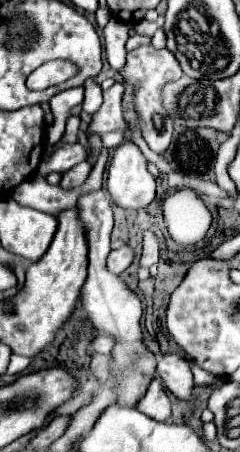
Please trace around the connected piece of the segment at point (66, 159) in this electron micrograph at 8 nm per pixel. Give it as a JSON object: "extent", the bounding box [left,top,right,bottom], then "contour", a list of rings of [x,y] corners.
{"extent":[38,142,86,176],"contour":[[[78,142],[76,144],[64,144],[54,152],[54,156],[48,162],[42,162],[38,166],[38,172],[42,176],[46,176],[50,172],[60,172],[62,174],[82,160],[86,160],[86,150],[84,150],[82,144],[78,144]]]}

